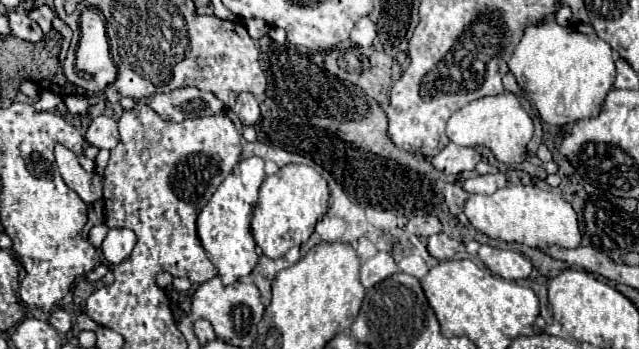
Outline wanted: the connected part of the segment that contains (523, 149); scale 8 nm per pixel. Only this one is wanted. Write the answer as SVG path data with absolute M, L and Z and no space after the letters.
M505 92L499 96L485 96L479 98L459 112L455 112L449 122L447 122L447 136L451 142L459 146L485 146L493 152L493 156L499 162L513 164L513 162L523 162L527 160L527 144L533 136L533 122L525 108L519 104L515 94Z

